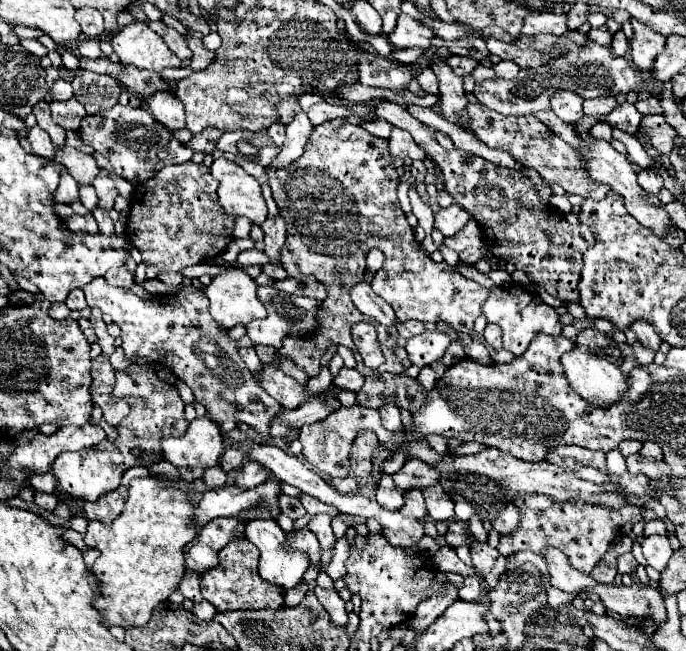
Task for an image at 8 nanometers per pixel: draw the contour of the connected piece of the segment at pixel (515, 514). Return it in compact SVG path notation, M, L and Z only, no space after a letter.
M509 503L501 511L497 511L497 517L491 521L491 525L497 533L503 535L503 533L513 531L517 527L517 521L519 521L519 511L513 503Z

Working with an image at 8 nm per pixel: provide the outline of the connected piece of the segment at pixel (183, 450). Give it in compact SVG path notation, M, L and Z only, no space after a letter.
M207 415L189 423L183 437L165 437L161 441L163 457L173 463L183 481L195 481L207 467L219 463L223 453L221 429Z

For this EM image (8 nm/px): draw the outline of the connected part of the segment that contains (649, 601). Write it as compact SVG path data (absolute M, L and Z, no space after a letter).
M601 585L589 589L595 593L607 611L617 613L621 619L629 617L649 617L655 623L663 623L665 617L665 603L661 593L651 585Z

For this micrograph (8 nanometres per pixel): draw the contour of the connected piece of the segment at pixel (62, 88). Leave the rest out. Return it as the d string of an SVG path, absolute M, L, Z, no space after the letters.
M57 80L55 85L51 87L53 100L66 101L73 96L73 88L70 82L65 80Z

